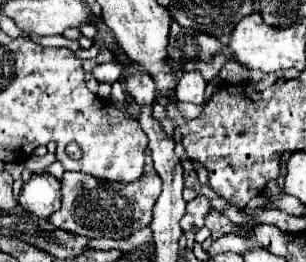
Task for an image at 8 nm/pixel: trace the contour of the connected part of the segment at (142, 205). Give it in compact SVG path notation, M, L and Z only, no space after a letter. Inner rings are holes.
M146 159L144 175L134 183L110 183L98 181L86 173L64 173L62 177L62 207L50 215L50 223L56 229L86 235L126 239L134 231L148 227L152 221L152 207L160 195L160 179L154 171L152 159Z

